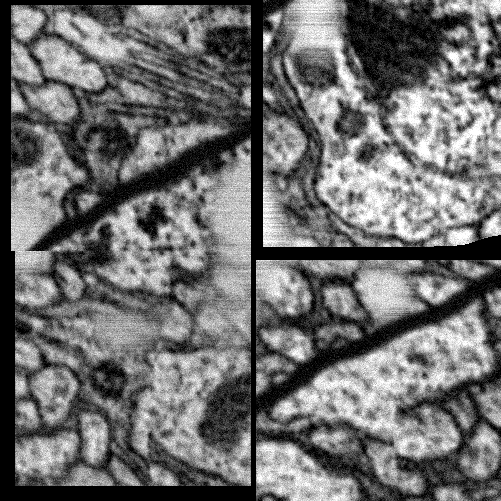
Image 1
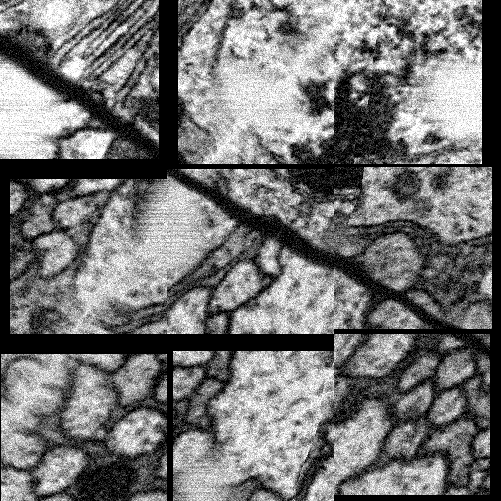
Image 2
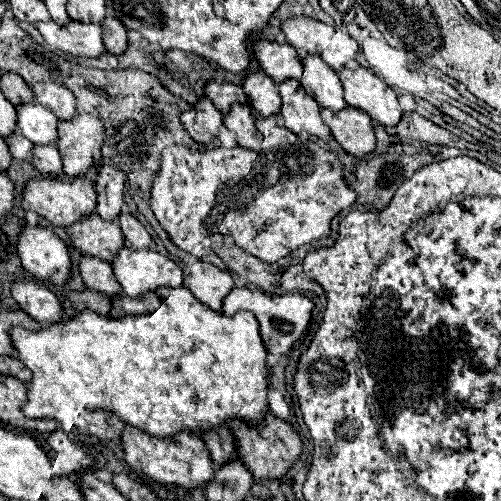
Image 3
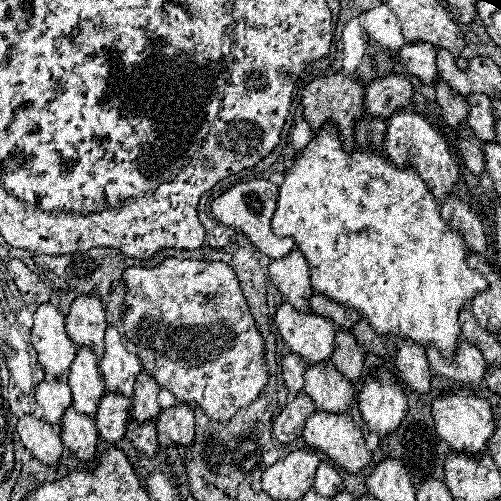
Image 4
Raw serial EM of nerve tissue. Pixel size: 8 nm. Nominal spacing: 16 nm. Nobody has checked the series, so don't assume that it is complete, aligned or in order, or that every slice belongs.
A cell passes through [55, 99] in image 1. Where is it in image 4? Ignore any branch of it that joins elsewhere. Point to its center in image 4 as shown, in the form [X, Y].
[86, 321]

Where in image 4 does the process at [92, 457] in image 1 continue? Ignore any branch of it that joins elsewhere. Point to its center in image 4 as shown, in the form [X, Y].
[288, 422]

